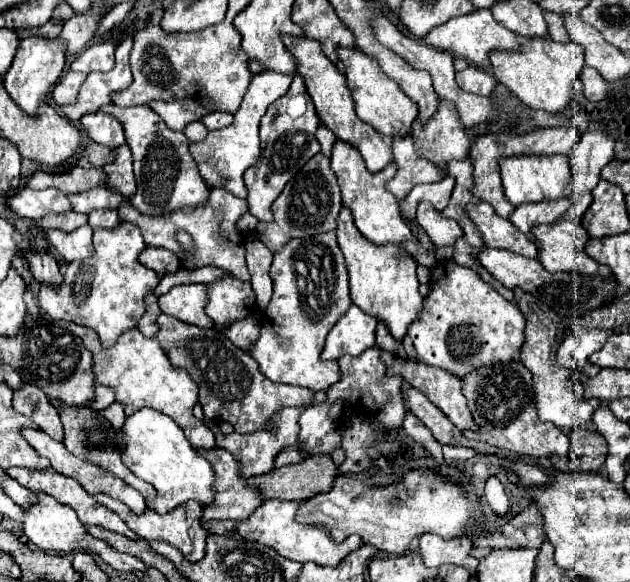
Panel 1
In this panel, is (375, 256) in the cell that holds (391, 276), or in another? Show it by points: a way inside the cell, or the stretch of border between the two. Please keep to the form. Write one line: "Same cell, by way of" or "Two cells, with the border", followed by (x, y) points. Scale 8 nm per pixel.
Same cell, by way of (391, 261)

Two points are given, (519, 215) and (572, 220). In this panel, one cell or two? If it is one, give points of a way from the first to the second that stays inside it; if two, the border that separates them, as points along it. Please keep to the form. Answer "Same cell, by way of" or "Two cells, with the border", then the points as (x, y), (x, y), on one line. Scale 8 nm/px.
Two cells, with the border (531, 236), (531, 229), (534, 226), (551, 224), (561, 219), (566, 210), (572, 205), (573, 195)

